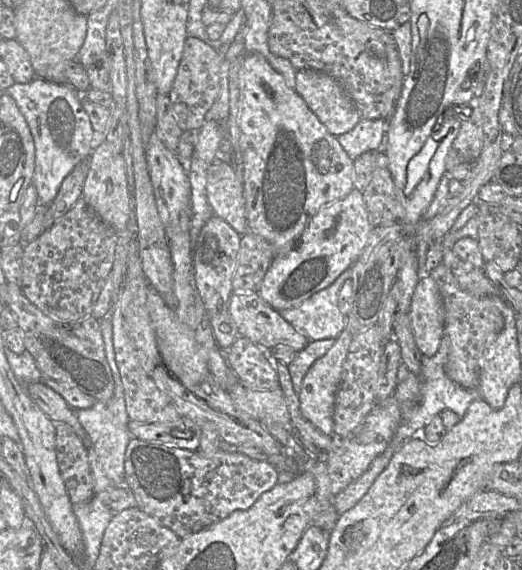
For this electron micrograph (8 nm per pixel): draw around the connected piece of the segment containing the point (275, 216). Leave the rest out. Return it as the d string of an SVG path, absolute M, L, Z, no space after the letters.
M246 53L239 73L239 149L243 167L247 230L269 242L274 256L288 253L311 219L324 207L335 203L353 189L353 165L347 153L309 110L295 90L288 88L260 54Z

